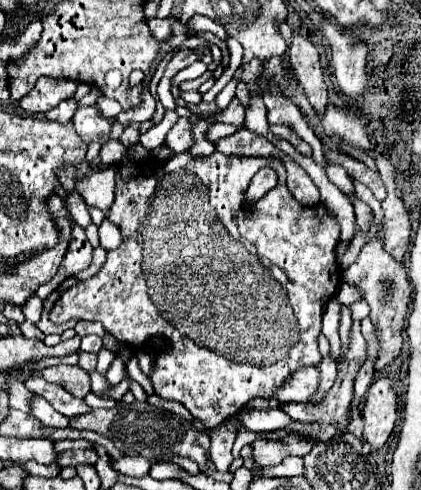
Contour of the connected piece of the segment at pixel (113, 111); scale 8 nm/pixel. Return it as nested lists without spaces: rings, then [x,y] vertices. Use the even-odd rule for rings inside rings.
[[[104,95],[97,99],[95,107],[98,108],[99,113],[101,113],[105,119],[115,119],[115,117],[121,113],[121,105],[119,105],[117,101],[113,101],[113,99]]]

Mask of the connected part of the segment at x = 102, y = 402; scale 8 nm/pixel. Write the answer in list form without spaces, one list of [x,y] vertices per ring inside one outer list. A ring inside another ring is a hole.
[[[89,393],[87,397],[85,397],[85,403],[91,407],[91,409],[98,409],[98,408],[104,408],[104,409],[112,409],[117,405],[117,401],[105,399],[105,397],[101,397],[101,395],[97,395],[97,393]]]

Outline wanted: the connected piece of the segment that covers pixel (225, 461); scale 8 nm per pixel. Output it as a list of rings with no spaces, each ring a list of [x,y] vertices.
[[[233,429],[215,431],[213,437],[211,437],[211,461],[213,461],[215,469],[221,471],[221,473],[229,471],[229,465],[231,465],[231,461],[233,461],[231,447],[233,447],[235,437],[237,437],[237,435],[235,435]]]

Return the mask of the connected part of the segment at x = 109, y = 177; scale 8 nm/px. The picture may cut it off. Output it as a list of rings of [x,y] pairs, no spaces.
[[[109,165],[105,171],[101,169],[91,175],[83,175],[77,181],[77,193],[85,199],[87,205],[95,205],[107,215],[107,207],[111,207],[115,193],[115,175],[117,165]]]

